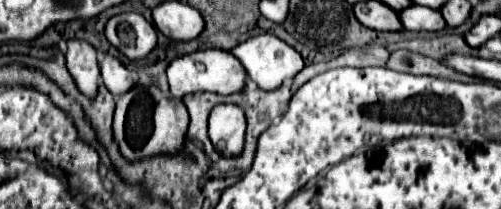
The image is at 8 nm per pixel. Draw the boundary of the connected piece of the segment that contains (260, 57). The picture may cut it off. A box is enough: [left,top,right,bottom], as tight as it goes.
[231,34,305,90]

